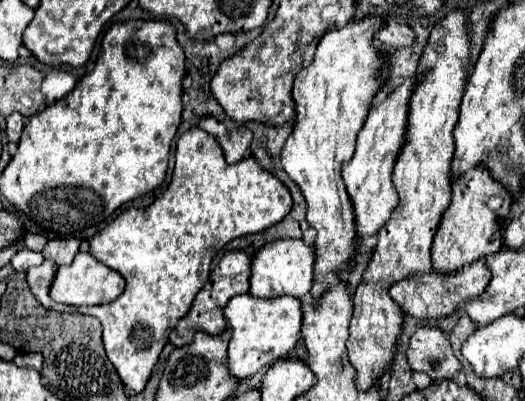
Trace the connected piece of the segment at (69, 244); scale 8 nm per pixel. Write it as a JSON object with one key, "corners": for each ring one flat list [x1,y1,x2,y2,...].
{"corners":[[54,238,54,240,48,240,48,244,42,250,42,256,52,258,58,266,72,264,78,252,78,246,80,246,78,238]]}

